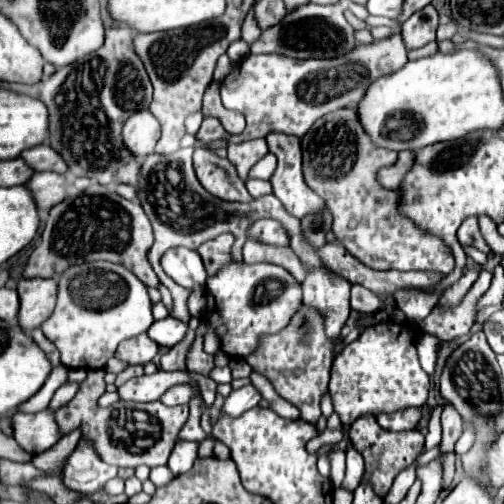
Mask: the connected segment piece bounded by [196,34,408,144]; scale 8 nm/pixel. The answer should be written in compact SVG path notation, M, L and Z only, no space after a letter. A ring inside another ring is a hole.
M400 34L374 40L372 44L360 44L350 50L348 56L340 54L336 58L294 60L278 54L248 54L220 84L222 104L246 116L244 132L228 134L218 120L206 118L196 136L202 144L216 138L244 142L250 138L264 138L270 132L284 132L302 138L318 116L334 112L346 104L358 104L374 80L400 70L406 62L406 48Z

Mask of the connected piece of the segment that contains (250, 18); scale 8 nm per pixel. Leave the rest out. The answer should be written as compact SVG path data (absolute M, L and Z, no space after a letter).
M250 8L250 12L248 12L248 16L246 16L246 20L244 20L244 26L242 26L242 40L246 40L248 44L254 40L254 38L258 38L260 36L260 26L258 26L258 22L256 22L256 14L254 14L254 8Z

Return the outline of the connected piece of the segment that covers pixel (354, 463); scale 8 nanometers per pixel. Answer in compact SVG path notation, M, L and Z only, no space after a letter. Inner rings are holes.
M348 446L346 450L346 478L342 482L342 488L354 490L364 476L364 458L358 454L354 446Z

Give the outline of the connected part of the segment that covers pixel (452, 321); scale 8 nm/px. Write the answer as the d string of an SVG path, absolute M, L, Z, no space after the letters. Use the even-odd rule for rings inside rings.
M482 270L478 280L472 284L470 292L464 296L462 304L458 304L458 308L444 312L444 314L430 314L424 320L424 330L428 334L436 334L440 340L450 342L454 338L466 336L474 324L474 304L478 302L478 298L488 290L492 280L492 274L488 270Z

